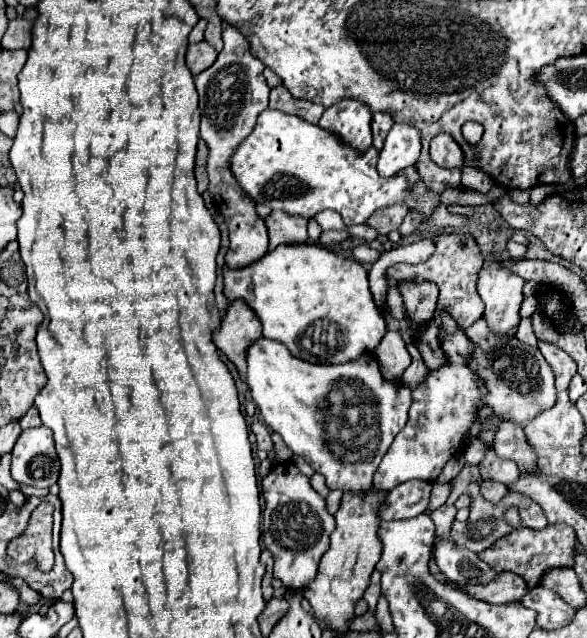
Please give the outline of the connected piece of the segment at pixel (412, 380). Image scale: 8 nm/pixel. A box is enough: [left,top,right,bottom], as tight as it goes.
[401,344,427,388]

